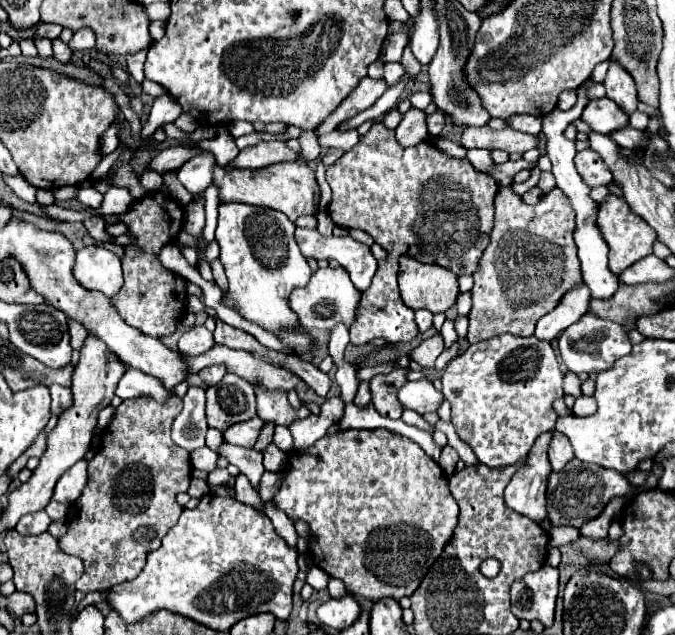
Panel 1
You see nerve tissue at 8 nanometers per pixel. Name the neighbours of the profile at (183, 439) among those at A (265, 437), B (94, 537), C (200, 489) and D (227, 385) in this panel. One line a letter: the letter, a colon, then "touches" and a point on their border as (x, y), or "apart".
A: apart
B: touches (171, 427)
C: apart
D: touches (204, 409)

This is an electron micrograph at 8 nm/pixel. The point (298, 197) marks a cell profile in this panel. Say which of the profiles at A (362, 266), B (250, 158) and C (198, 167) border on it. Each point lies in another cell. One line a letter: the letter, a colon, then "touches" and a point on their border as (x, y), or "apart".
A: touches (323, 235)
B: touches (267, 165)
C: touches (211, 172)

